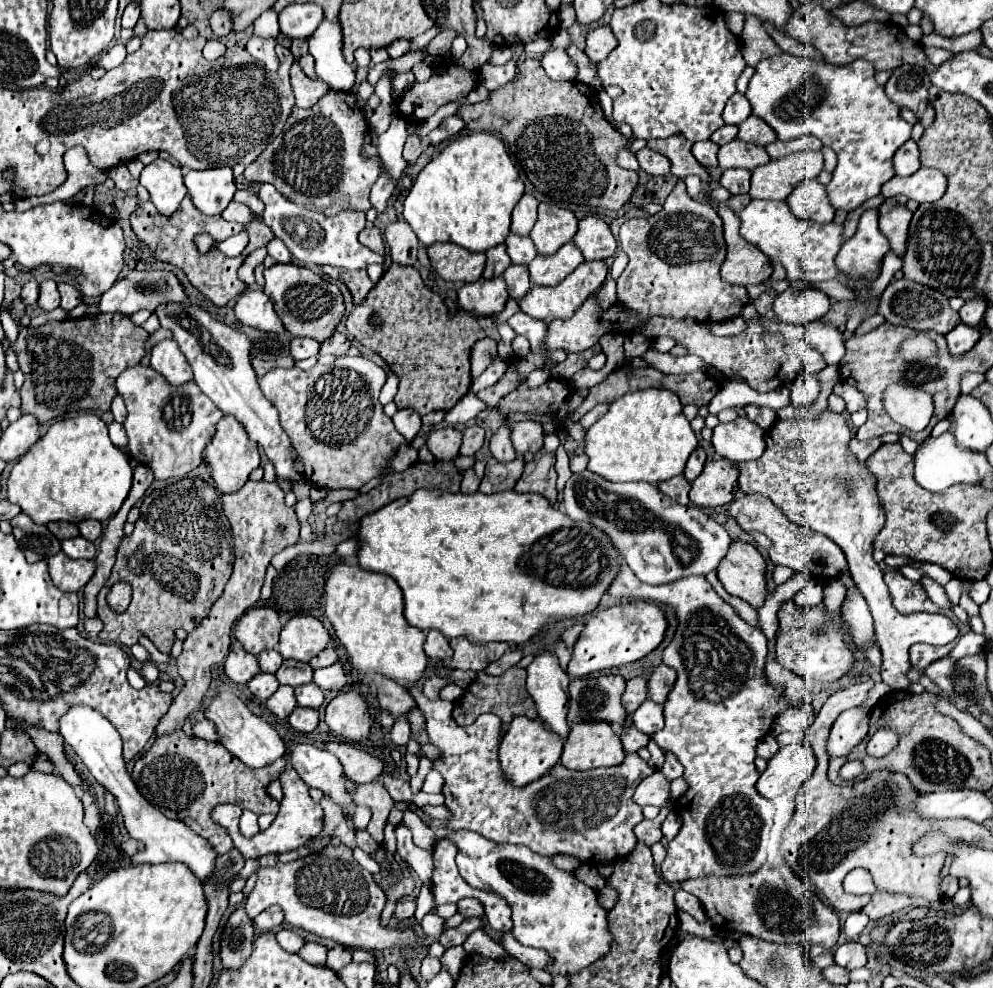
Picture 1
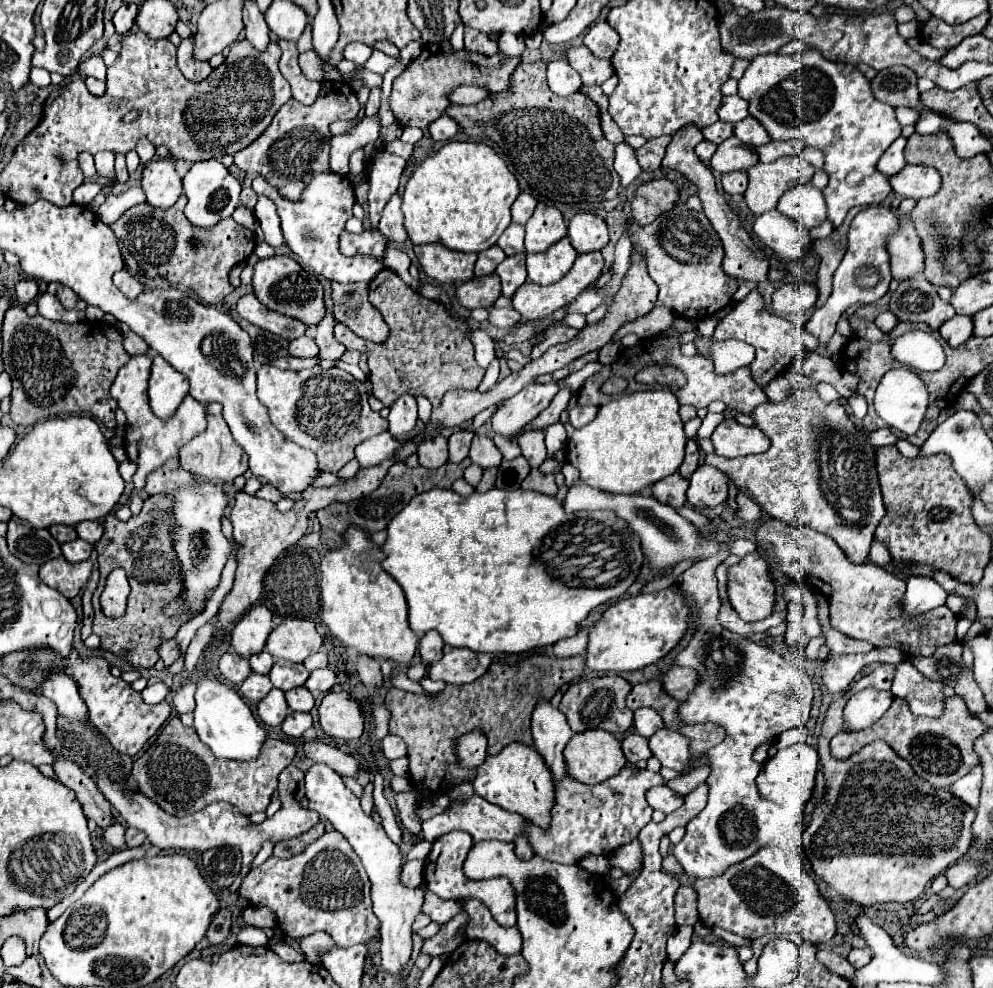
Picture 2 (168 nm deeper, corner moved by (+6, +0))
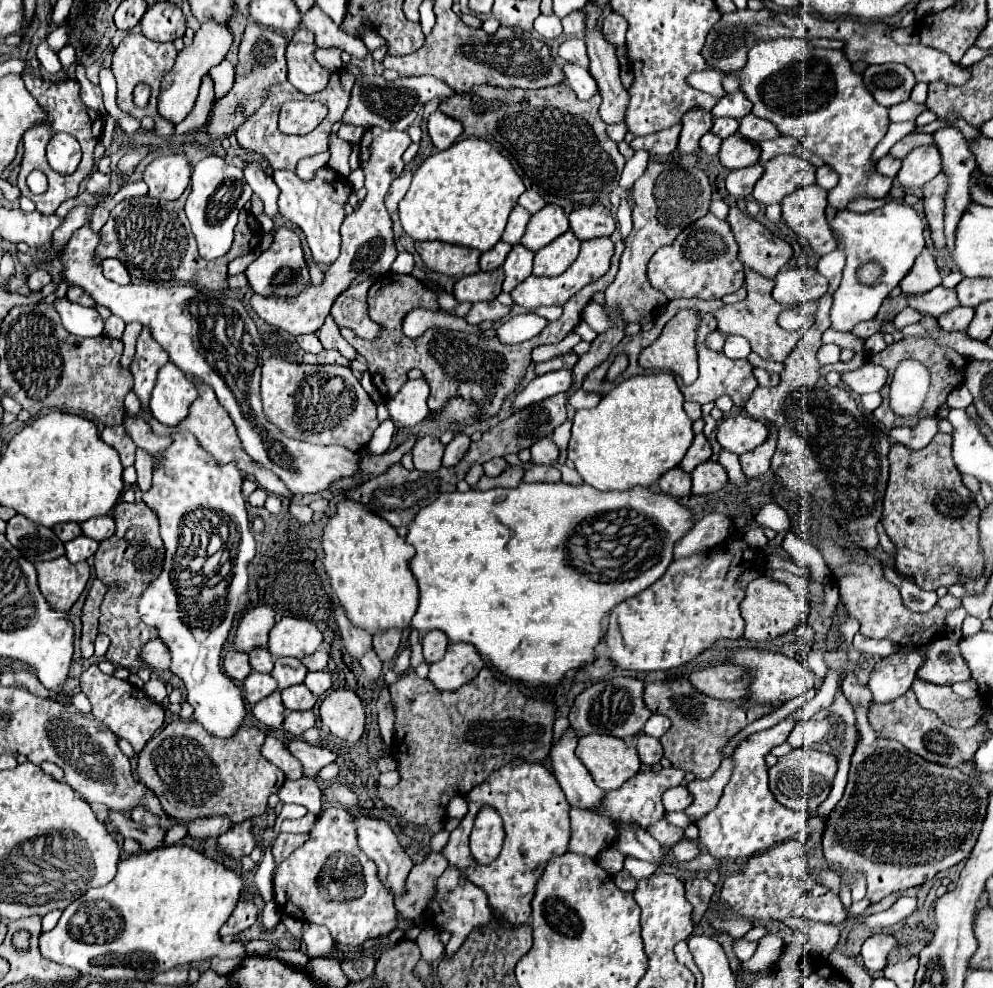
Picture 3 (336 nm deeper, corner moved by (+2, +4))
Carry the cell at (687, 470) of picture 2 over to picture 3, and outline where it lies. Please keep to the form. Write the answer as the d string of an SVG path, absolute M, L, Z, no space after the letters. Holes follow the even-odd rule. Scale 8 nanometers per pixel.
M700 433L700 435L696 435L694 437L694 441L692 441L692 447L688 449L688 453L686 453L686 457L682 459L682 463L680 463L680 469L684 469L684 471L694 471L700 463L704 463L704 461L708 461L710 459L710 455L712 455L712 449L710 449L710 445L708 445L708 441L706 441L706 437Z

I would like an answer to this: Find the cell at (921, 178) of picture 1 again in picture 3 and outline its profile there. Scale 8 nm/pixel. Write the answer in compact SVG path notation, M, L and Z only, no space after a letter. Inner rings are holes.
M934 145L916 147L902 161L902 169L898 171L898 181L904 187L924 187L942 171L942 159Z

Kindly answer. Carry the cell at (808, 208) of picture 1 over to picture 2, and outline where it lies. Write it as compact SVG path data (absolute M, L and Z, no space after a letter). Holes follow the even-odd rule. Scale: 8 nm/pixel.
M812 183L786 191L778 201L778 211L798 221L802 227L806 227L806 231L818 227L826 219L826 203L822 191Z

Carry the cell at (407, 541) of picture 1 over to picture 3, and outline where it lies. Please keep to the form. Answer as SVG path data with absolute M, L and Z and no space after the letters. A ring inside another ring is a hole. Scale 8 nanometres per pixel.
M520 483L516 489L488 489L488 491L476 491L470 489L468 493L452 491L442 493L434 503L420 509L412 523L408 525L406 541L416 549L416 555L410 559L410 571L418 581L420 589L420 605L418 611L410 623L414 629L440 629L448 635L450 643L472 643L480 655L488 657L494 667L498 667L504 675L512 679L526 681L528 685L556 685L568 669L578 669L594 659L594 647L604 637L602 631L602 617L620 601L638 595L642 589L650 587L672 561L672 549L674 543L690 529L692 515L670 495L652 493L644 487L634 487L632 491L616 491L616 493L600 493L594 491L590 485L566 485L566 483ZM570 539L570 565L584 565L584 573L578 571L578 567L566 565L566 549Z

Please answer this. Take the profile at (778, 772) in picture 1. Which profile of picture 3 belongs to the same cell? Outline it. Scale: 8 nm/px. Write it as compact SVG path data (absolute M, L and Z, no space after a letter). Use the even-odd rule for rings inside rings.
M816 747L792 749L788 755L780 757L774 767L768 769L770 775L770 791L776 801L794 811L816 811L818 805L828 797L834 775L836 775L836 759L830 753L824 753Z

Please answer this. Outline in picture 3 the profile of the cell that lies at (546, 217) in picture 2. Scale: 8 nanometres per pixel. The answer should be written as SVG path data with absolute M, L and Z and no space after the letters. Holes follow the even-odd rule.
M546 205L542 211L534 213L528 227L526 227L526 235L522 237L522 245L538 251L544 245L552 243L556 237L560 237L562 233L566 233L568 227L568 217L564 213L564 209L560 205Z

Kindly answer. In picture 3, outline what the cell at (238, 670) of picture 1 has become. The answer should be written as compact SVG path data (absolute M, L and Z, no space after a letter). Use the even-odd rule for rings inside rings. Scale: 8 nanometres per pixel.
M230 649L230 651L226 653L226 657L224 657L224 671L226 671L226 675L228 675L230 679L234 679L234 681L244 681L244 679L250 675L250 671L252 671L252 667L250 667L250 663L248 663L248 655Z

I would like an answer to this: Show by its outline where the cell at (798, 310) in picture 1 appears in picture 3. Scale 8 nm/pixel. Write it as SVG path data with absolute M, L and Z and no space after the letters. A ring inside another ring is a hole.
M808 265L780 271L774 281L776 285L772 289L772 297L786 307L816 301L828 291L828 279Z

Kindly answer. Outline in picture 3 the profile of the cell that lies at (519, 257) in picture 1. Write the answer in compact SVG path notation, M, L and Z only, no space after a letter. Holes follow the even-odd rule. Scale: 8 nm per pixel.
M514 207L514 211L510 213L508 217L508 225L504 229L504 235L502 235L502 241L510 243L510 245L516 245L520 243L520 239L524 237L526 233L526 225L530 221L530 213L522 207Z

